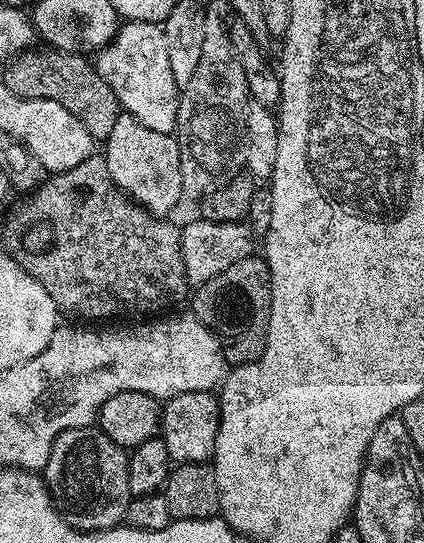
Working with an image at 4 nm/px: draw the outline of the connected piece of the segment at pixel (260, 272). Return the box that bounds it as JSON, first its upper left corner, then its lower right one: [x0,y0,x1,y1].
[192,254,271,366]

